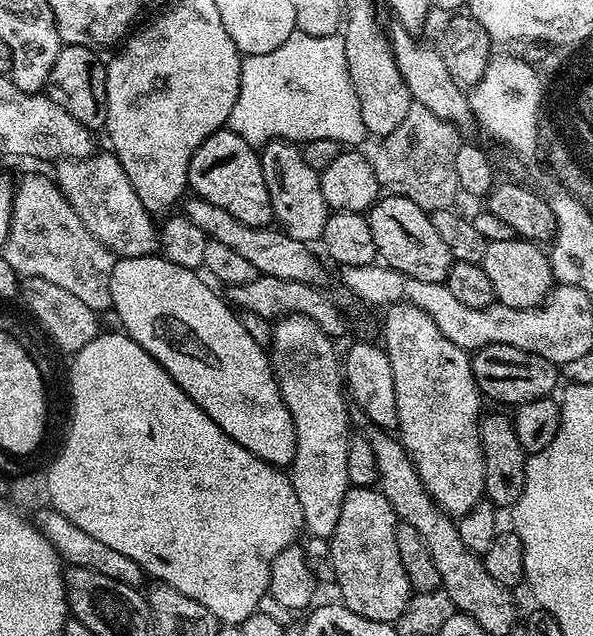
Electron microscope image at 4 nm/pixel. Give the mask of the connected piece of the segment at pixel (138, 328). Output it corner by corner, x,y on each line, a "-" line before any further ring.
153,253
151,255
143,255
142,257
123,257
117,258
114,269
110,273
110,293
112,294
111,310
116,311
116,315
120,318
119,326
123,328
126,334
134,340
138,345
142,345
142,349
146,349
146,353
150,353
150,357
154,357
154,361
158,361
158,365
162,365
162,369
166,369
166,373
170,373
170,377
176,382
190,398
206,412
213,421
231,434
233,439
238,440
250,453
254,453
262,461
272,463
274,466
284,469
291,464
293,455
296,454
296,430
292,424
290,413
284,404
284,398
280,392
280,387
276,384
276,373
270,362
270,355
265,348
262,348
250,337
250,333
246,333
246,329
242,325
240,315
223,298
220,299
199,279
196,271
186,269
182,265
174,265
174,261
165,259
163,254

